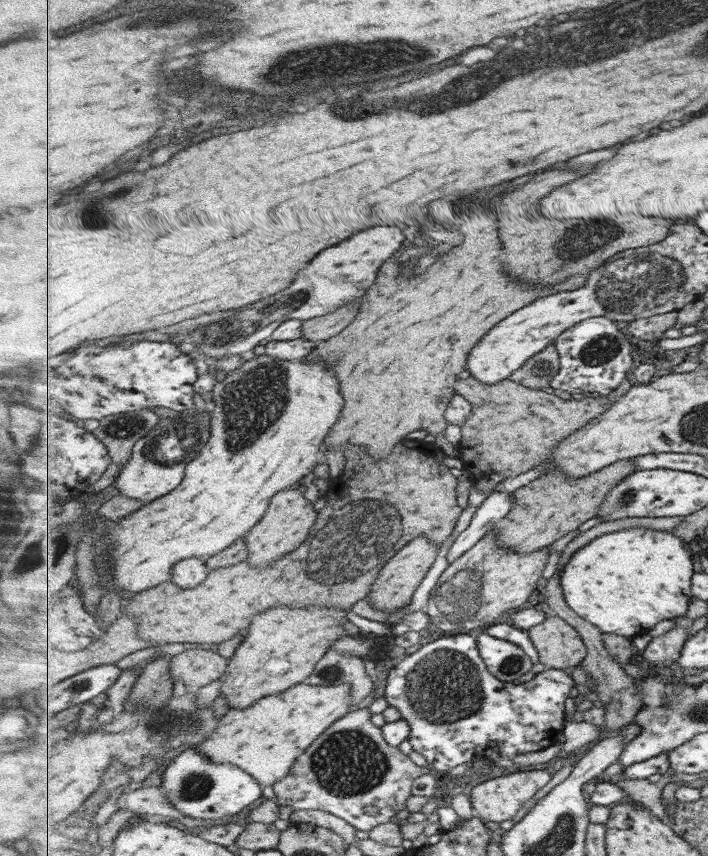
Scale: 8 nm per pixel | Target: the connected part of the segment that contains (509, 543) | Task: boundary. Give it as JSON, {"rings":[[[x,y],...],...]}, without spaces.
{"rings":[[[628,459],[585,478],[567,478],[561,471],[545,472],[513,492],[515,505],[494,526],[499,532],[499,546],[513,548],[519,554],[531,554],[551,546],[569,532],[577,530],[583,522],[595,518],[611,490],[635,471],[634,459]]]}

